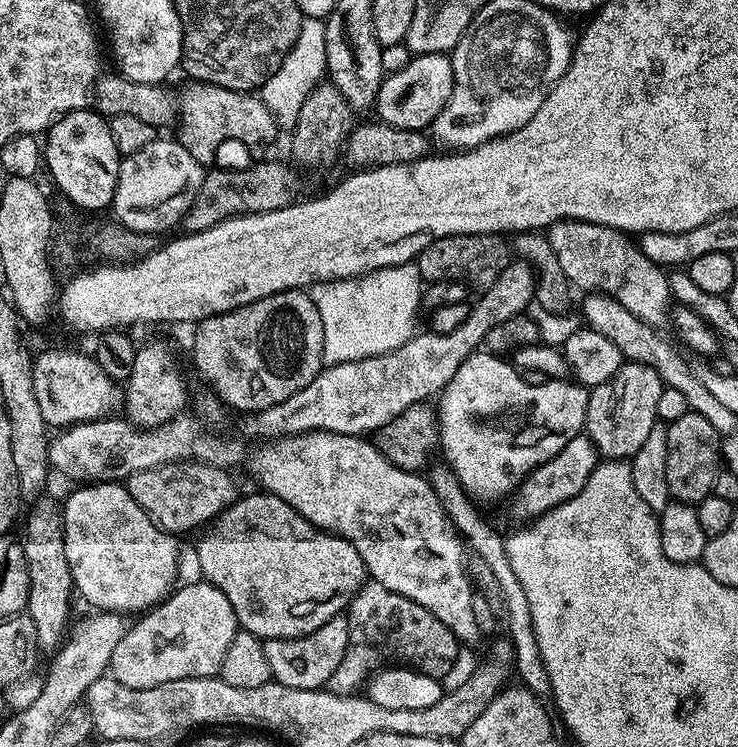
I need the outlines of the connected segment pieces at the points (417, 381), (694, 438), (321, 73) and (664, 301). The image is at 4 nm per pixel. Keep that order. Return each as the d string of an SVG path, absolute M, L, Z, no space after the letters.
M510 262L502 270L502 274L498 274L496 281L477 295L480 297L477 298L476 305L473 303L469 307L468 317L462 322L462 326L458 326L458 330L450 330L450 334L438 334L431 330L421 331L393 352L354 362L329 364L317 374L314 382L310 382L310 386L302 386L302 390L286 398L286 402L278 402L278 406L270 406L255 413L251 417L252 432L256 436L270 436L266 438L301 436L304 432L337 432L351 436L379 433L380 429L386 427L398 414L402 414L402 410L431 401L437 394L445 391L450 378L458 374L458 366L462 366L468 355L484 344L486 334L494 330L498 322L506 322L506 318L527 313L535 295L536 277L531 267L524 262Z
M689 410L672 424L667 425L666 438L666 486L669 497L681 504L701 504L712 495L714 478L722 470L722 436L702 418L702 414Z
M304 17L294 46L282 60L282 65L260 89L261 100L275 117L279 129L288 132L295 126L296 118L307 96L325 77L327 65L324 20L319 17Z
M560 220L547 229L546 235L554 254L558 254L562 274L566 274L573 289L581 288L584 294L609 296L626 306L634 318L654 329L663 329L667 320L669 323L674 301L665 269L650 262L639 247L632 245L631 248L629 237L619 228L607 228L585 220Z

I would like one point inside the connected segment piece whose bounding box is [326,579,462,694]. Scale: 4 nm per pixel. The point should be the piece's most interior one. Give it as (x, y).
(384, 628)

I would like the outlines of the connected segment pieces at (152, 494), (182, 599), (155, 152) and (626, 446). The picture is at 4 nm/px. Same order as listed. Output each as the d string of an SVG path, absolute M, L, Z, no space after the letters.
M181 462L163 464L161 468L151 468L135 472L126 481L130 498L146 510L146 514L164 532L181 534L196 528L199 524L207 525L237 499L238 491L232 485L229 473L223 468L199 462Z
M207 582L199 583L177 587L125 631L108 663L111 676L122 682L122 686L150 690L150 686L162 686L162 682L206 678L219 673L222 658L226 658L226 650L238 630L236 615L222 590Z
M154 139L150 142L150 146L142 146L142 150L138 150L138 154L130 154L121 159L118 182L110 205L111 211L116 211L115 219L130 230L153 234L168 232L175 224L177 227L190 210L190 206L204 181L205 171L205 165L198 163L194 154L190 154L190 150L186 150L186 146L182 146L179 139Z
M621 363L620 369L586 396L583 431L597 453L609 460L628 460L641 449L642 442L658 421L658 394L666 387L658 373L644 364Z

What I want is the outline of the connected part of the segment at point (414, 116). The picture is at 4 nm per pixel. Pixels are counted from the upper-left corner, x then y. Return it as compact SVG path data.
M435 52L412 56L408 64L397 72L385 75L376 95L374 112L380 115L377 117L381 124L389 124L395 128L424 130L436 121L440 111L450 102L453 90L454 70L451 55Z

